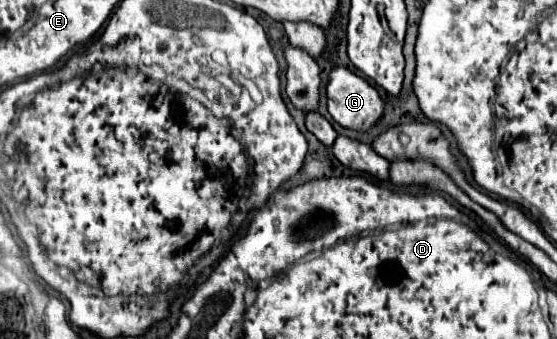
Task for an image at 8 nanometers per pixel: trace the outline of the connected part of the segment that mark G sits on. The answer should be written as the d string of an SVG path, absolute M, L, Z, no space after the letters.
M335 65L329 71L329 83L327 83L325 91L327 91L327 109L329 109L331 117L343 127L367 131L379 121L379 117L383 113L383 99L379 97L379 93L363 77L351 73L347 67Z

